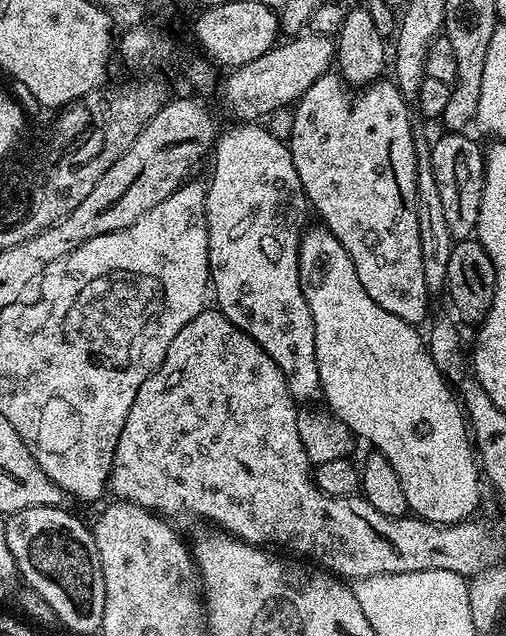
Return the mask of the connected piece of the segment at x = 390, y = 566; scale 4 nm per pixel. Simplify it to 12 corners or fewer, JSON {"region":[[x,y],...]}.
{"region":[[218,309],[138,389],[110,491],[348,581],[489,562],[476,521],[313,479]]}

